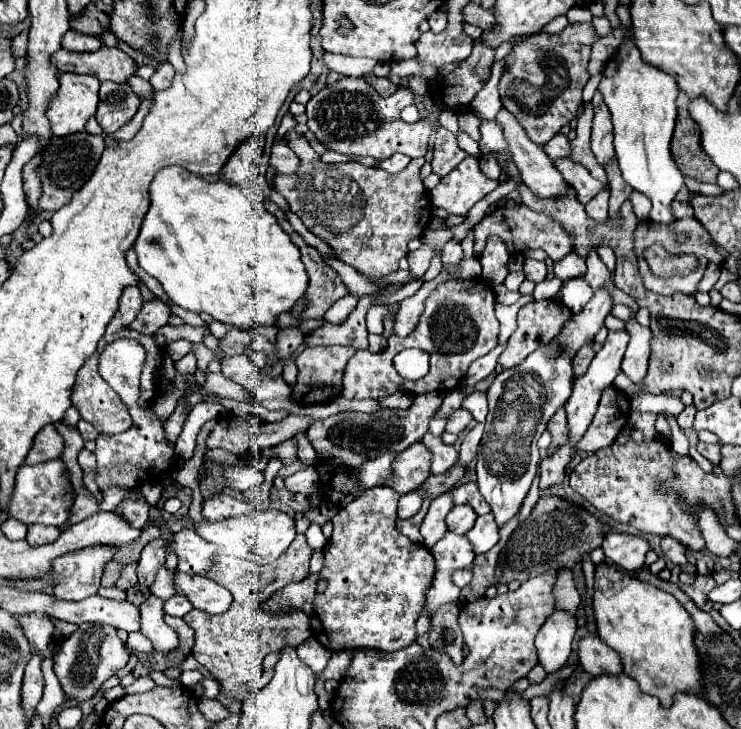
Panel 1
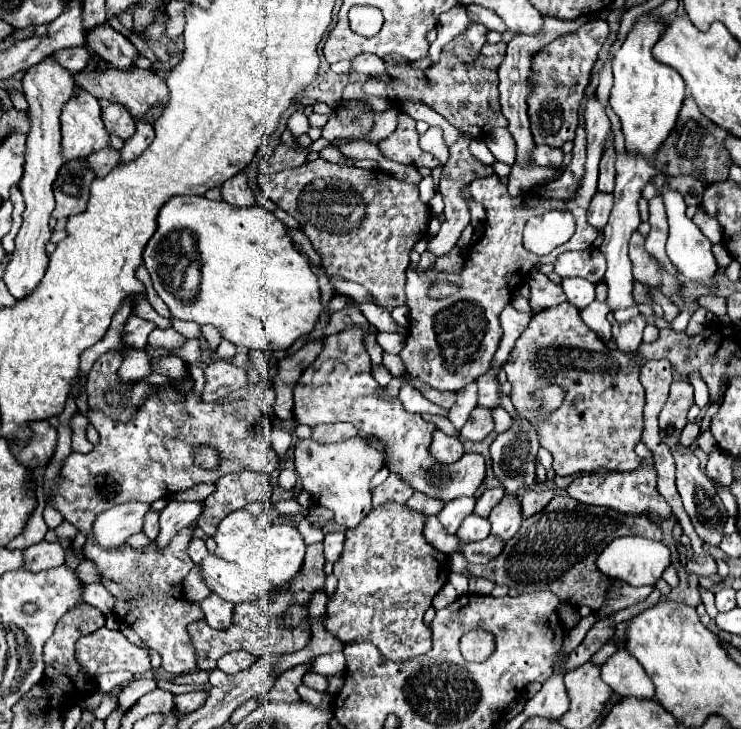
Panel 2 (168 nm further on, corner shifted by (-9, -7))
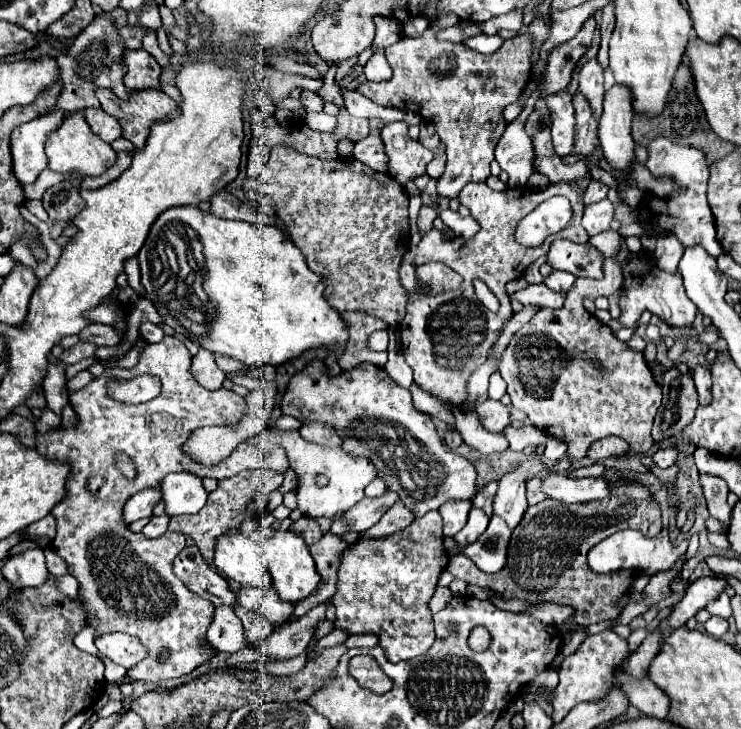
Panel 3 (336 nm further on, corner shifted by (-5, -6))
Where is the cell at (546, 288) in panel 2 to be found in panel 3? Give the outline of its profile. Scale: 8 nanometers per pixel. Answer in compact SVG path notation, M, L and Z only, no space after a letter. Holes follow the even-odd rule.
M543 282L529 284L525 290L511 294L511 298L519 300L523 306L539 306L539 308L561 308L565 302L565 294L549 290Z

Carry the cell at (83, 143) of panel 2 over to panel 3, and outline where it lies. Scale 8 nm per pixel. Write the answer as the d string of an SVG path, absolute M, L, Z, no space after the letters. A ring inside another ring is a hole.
M83 112L69 114L69 118L65 118L65 122L61 122L61 126L57 130L53 130L53 134L49 136L49 140L45 144L45 154L49 158L49 168L51 170L55 170L55 172L79 170L85 176L99 176L109 166L113 166L115 160L117 160L115 150L107 142L101 142L101 138L97 138L91 132L89 124L85 122Z

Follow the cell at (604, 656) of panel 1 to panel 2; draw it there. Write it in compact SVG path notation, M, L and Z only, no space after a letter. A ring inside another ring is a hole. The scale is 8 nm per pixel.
M619 649L601 665L601 679L621 697L655 699L651 677L627 649Z

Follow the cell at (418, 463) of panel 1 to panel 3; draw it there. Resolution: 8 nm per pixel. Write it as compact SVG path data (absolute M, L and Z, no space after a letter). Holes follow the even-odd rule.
M385 490L385 494L381 494L377 498L363 498L351 510L347 510L347 514L343 514L343 516L339 516L339 518L333 520L331 532L337 534L337 536L343 534L343 532L365 532L373 524L377 524L377 520L397 500L399 500L397 494L393 494L391 490Z

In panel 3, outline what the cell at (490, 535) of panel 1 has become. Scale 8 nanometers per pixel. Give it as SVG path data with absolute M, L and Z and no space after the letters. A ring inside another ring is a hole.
M523 470L505 474L499 480L499 490L493 500L493 516L503 518L511 530L519 524L521 516L529 506L525 500L525 480L527 472Z

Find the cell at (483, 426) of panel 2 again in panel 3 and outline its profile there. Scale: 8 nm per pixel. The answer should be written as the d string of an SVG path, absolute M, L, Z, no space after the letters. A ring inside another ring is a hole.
M487 400L475 408L483 428L489 432L501 432L509 424L509 408L499 400Z

